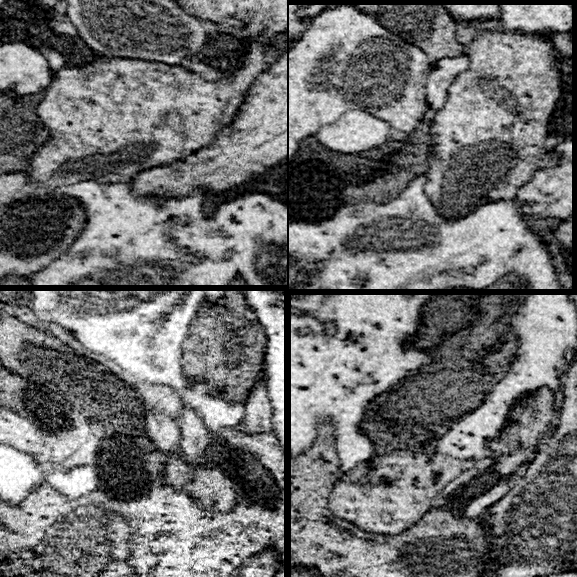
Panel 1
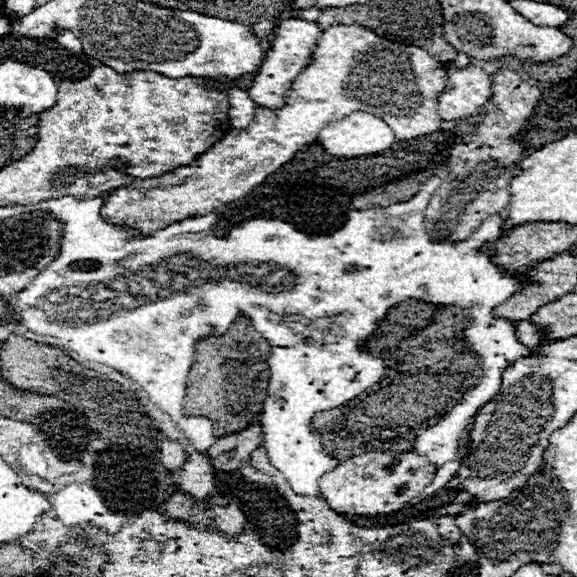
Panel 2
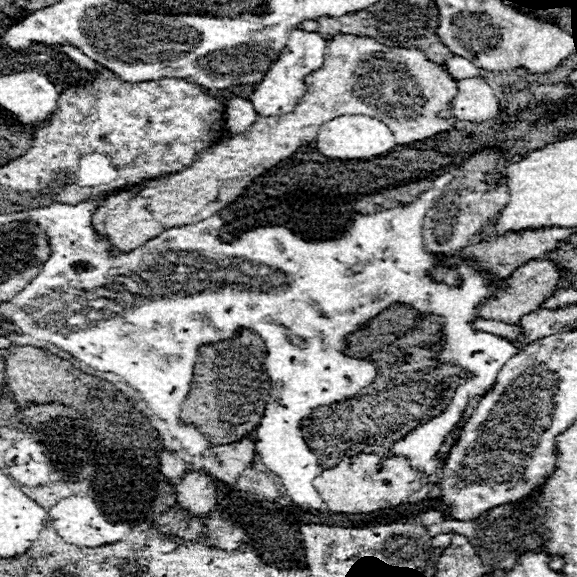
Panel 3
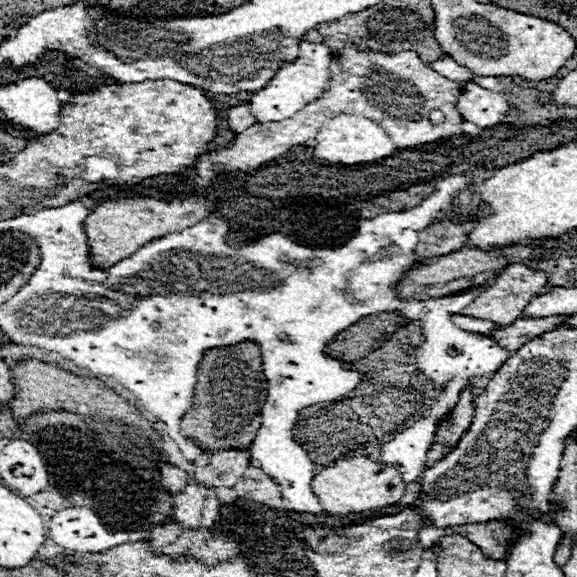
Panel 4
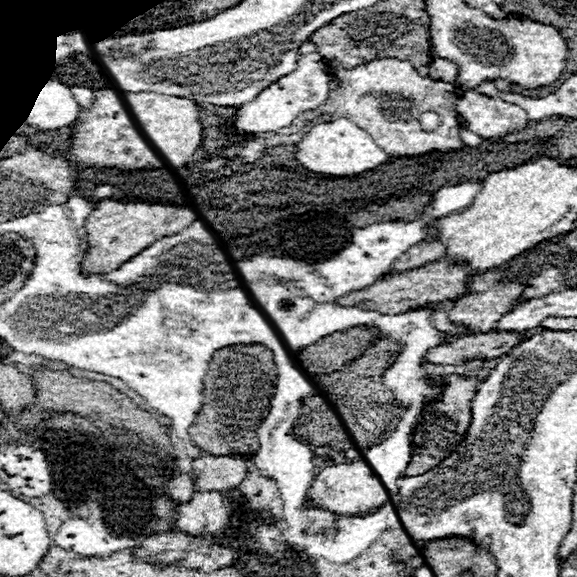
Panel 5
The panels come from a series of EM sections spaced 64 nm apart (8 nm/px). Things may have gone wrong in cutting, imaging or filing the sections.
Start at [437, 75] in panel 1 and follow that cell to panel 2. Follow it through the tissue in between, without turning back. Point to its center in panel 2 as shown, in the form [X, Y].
[468, 91]

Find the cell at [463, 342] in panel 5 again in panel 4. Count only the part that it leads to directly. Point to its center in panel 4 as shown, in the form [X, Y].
[514, 338]

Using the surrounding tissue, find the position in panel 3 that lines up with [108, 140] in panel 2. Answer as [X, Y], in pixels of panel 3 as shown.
[108, 140]

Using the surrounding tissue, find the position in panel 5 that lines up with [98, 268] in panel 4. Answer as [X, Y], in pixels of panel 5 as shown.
[106, 263]

